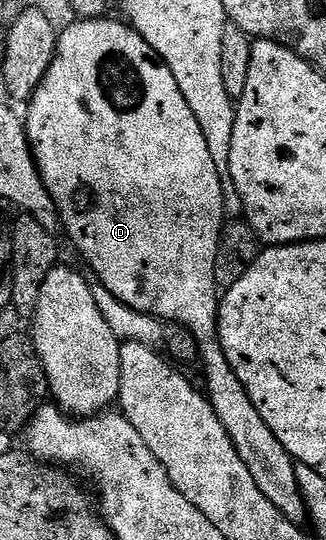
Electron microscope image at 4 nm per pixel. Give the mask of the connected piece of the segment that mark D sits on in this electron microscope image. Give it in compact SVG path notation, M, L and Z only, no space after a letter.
M112 16L82 18L73 20L66 30L60 31L55 56L51 60L49 70L43 76L39 88L27 103L29 115L26 113L23 118L25 133L29 135L29 146L33 149L33 158L43 176L47 192L51 196L55 208L61 214L64 233L69 233L74 248L81 253L82 260L93 269L92 277L99 285L107 288L107 292L111 292L111 296L115 296L123 304L144 314L160 318L166 324L177 322L180 326L186 326L191 332L191 336L195 336L200 365L205 365L204 393L209 399L211 408L215 408L215 416L219 416L219 424L223 424L223 428L227 428L227 436L231 436L231 444L235 444L235 452L239 452L239 460L243 460L243 464L247 464L247 472L251 472L255 484L259 484L259 492L263 492L263 496L267 496L267 500L271 500L271 504L275 504L277 511L288 522L304 523L307 511L297 479L298 463L287 452L287 448L283 448L283 444L279 444L275 432L271 432L271 428L267 428L263 416L259 416L258 410L255 409L255 404L251 404L251 396L247 396L247 388L243 388L243 384L239 384L239 376L235 376L221 347L221 341L217 338L219 287L215 280L215 256L219 252L221 228L227 221L223 204L223 184L219 180L219 168L215 168L215 160L211 157L211 148L207 148L207 139L203 136L203 128L199 128L199 120L195 120L195 112L191 112L187 100L183 100L183 92L179 92L179 84L175 80L175 76L171 76L171 68L167 68L167 64L155 52L155 48L151 48L151 44L147 44L147 40L143 40L139 31L133 29L128 21L120 21L116 22Z

